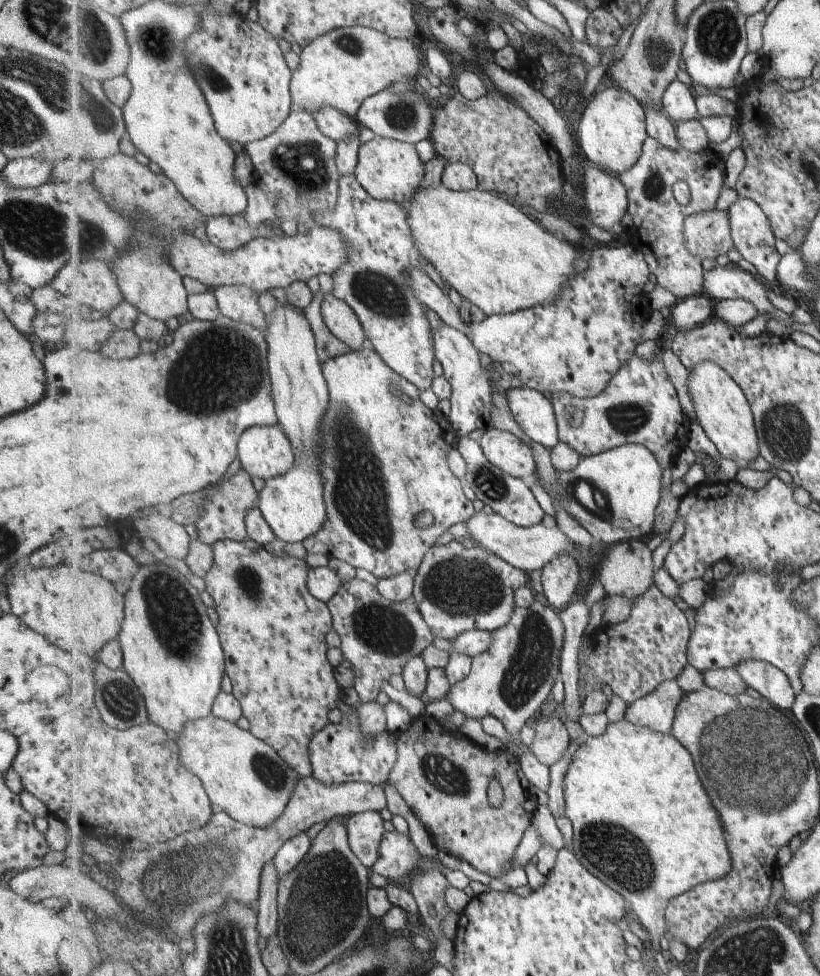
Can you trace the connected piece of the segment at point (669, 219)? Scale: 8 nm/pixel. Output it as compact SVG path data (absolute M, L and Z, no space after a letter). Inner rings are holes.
M648 137L644 142L641 158L620 178L629 188L629 213L633 218L633 227L637 230L643 246L641 252L657 285L664 286L678 300L703 294L707 296L701 259L685 244L684 222L693 213L715 210L719 192L723 188L725 161L709 148L703 153L692 153L686 148L672 151L657 142L657 139ZM677 182L686 182L690 189L692 198L687 205L679 204L679 200L675 198L673 186Z

